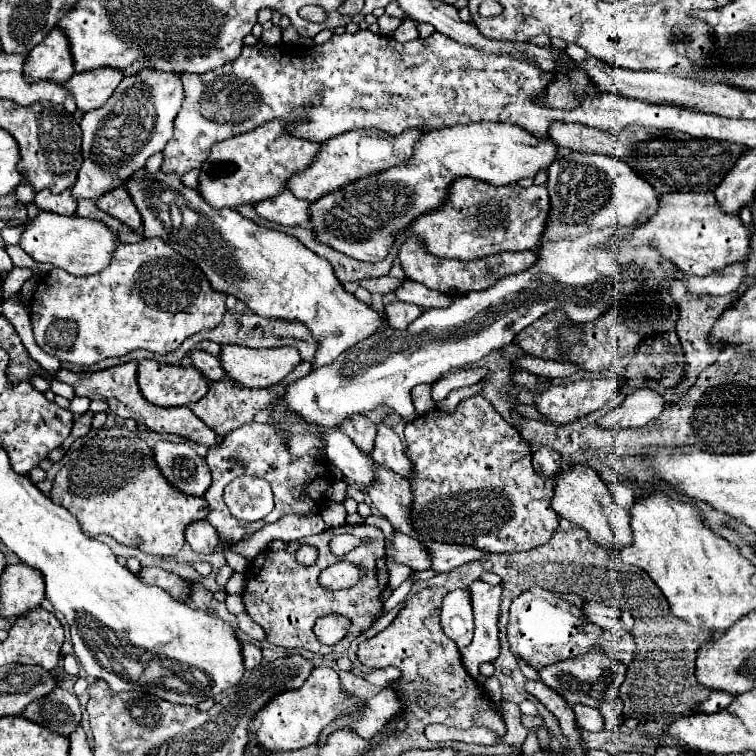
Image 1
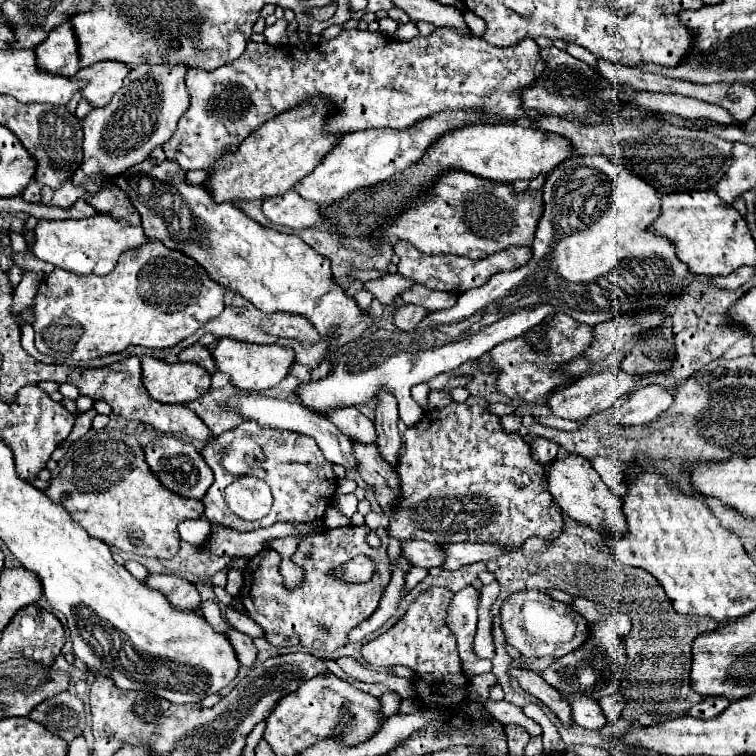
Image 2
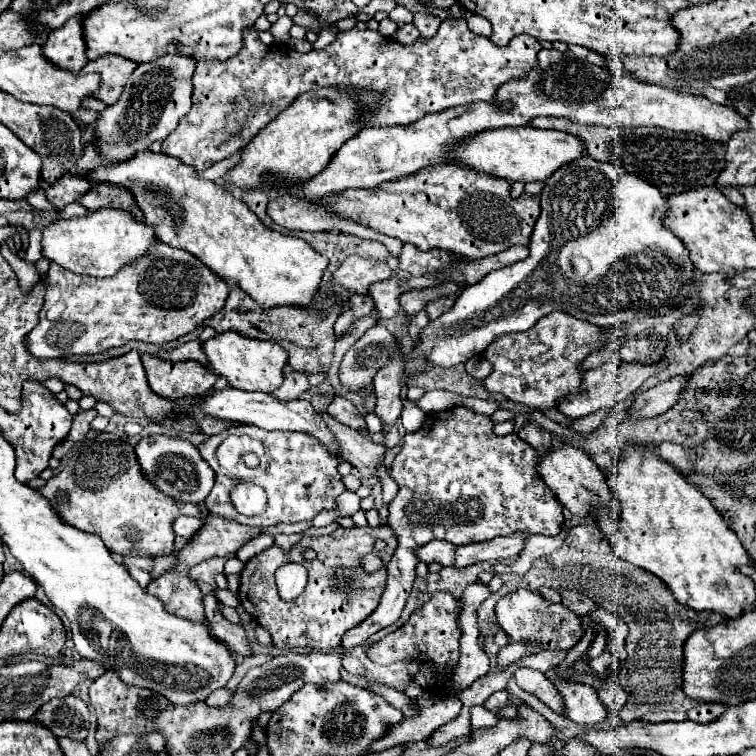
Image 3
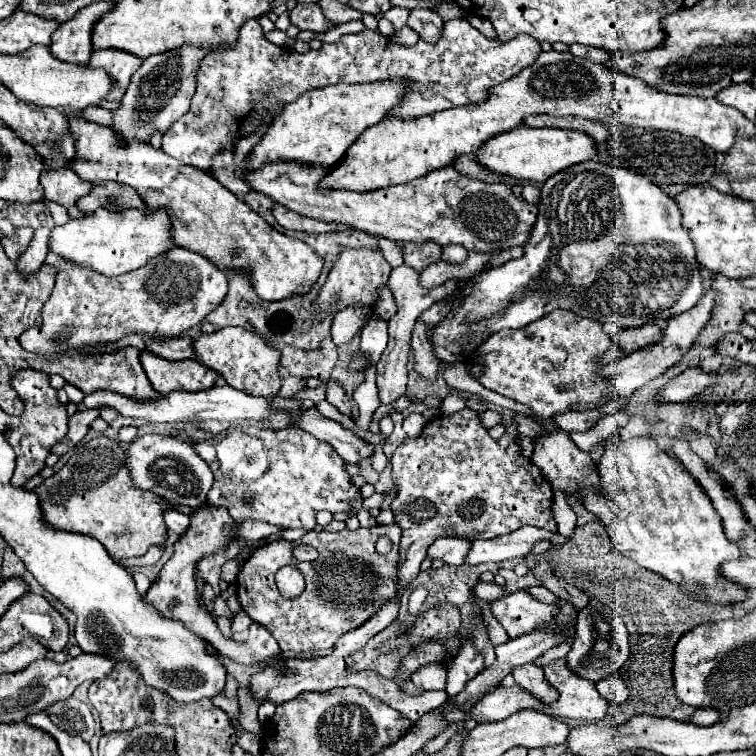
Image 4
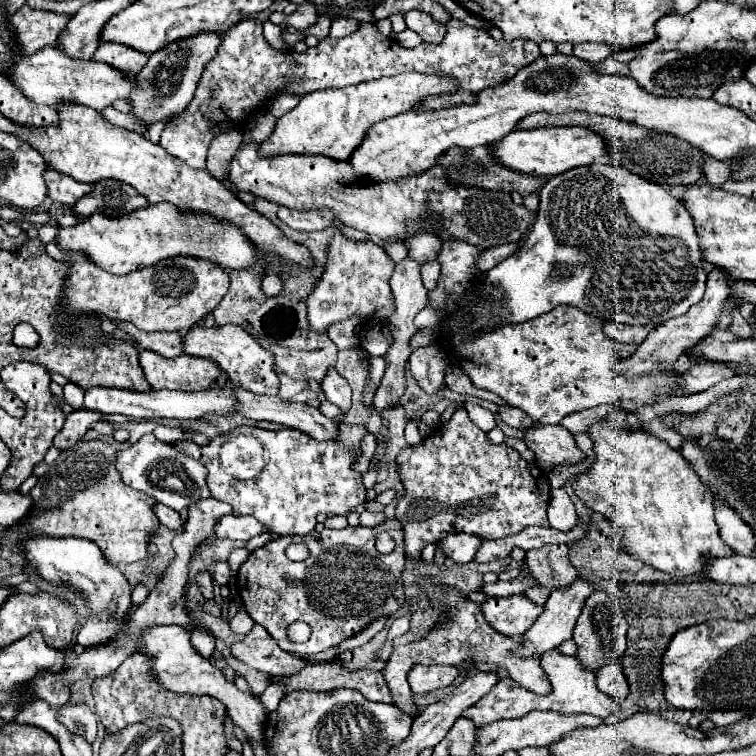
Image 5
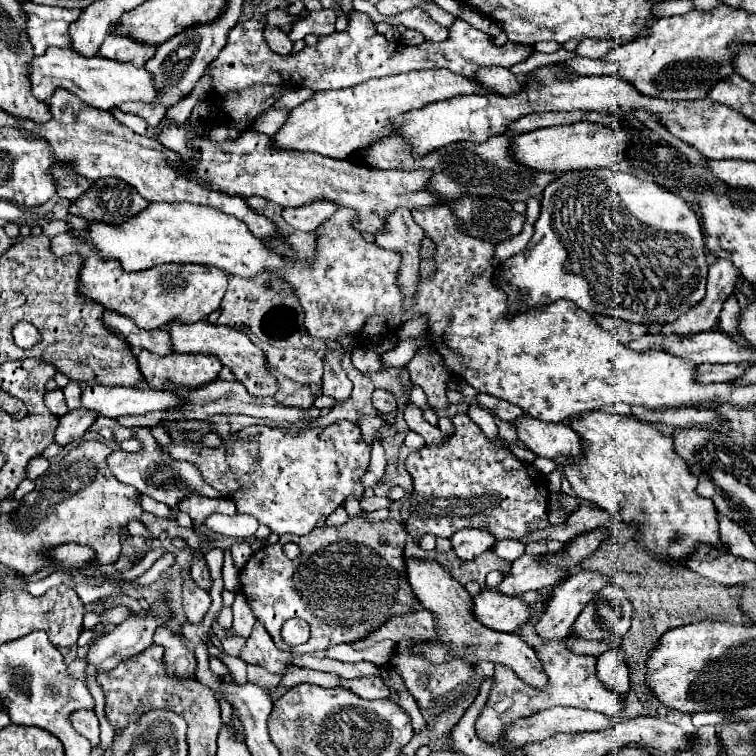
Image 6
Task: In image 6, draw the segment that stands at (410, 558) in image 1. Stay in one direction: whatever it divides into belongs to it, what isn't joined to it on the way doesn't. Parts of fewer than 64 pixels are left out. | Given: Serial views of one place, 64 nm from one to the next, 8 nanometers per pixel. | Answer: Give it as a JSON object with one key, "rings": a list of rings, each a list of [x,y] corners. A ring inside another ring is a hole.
{"rings":[[[464,528],[450,540],[456,556],[462,560],[474,560],[482,552],[490,550],[496,542],[496,538],[490,532],[484,532],[484,528]]]}

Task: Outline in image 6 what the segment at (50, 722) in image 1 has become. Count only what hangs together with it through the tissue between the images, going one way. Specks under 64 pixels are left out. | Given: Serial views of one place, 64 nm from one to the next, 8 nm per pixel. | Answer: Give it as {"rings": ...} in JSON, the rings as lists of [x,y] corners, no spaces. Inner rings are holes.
{"rings":[[[82,710],[82,712],[72,714],[72,724],[82,736],[86,736],[90,740],[92,746],[96,746],[100,742],[100,724],[98,724],[98,718],[94,712]]]}

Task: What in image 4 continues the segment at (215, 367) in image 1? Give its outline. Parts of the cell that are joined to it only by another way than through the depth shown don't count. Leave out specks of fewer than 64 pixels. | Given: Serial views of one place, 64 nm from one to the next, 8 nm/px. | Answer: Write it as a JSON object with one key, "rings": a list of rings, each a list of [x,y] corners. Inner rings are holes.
{"rings":[[[146,336],[146,350],[154,352],[156,356],[162,356],[166,360],[196,358],[190,344],[192,344],[190,338],[174,336],[172,340],[156,340],[156,336]]]}

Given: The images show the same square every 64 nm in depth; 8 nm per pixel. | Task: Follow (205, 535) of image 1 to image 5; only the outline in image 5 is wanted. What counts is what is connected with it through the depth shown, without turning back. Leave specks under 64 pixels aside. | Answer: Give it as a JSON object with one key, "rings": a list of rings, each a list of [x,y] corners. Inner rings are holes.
{"rings":[[[156,502],[154,512],[156,512],[156,518],[158,518],[164,526],[168,526],[168,528],[180,528],[180,526],[182,526],[180,514],[178,514],[176,510],[172,510],[172,508],[162,506],[162,504],[158,504],[158,502]]]}

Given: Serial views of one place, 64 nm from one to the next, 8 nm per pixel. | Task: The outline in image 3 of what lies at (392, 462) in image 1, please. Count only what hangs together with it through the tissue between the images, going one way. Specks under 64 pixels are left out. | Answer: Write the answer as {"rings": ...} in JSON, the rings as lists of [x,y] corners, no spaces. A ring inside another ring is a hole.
{"rings":[[[392,348],[392,360],[388,360],[388,364],[374,378],[374,392],[378,398],[374,414],[384,424],[390,426],[384,442],[384,446],[388,448],[400,442],[398,432],[394,428],[394,422],[400,418],[400,412],[404,408],[400,400],[400,390],[404,386],[404,380],[400,380],[400,376],[404,376],[404,364],[400,364],[400,356],[396,356],[396,348]]]}

